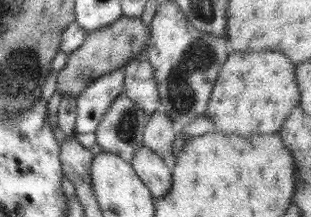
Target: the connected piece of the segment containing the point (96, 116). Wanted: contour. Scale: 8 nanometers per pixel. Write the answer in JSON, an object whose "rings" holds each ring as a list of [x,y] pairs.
{"rings":[[[120,67],[108,75],[98,77],[98,80],[88,84],[88,88],[84,88],[76,98],[76,134],[96,132],[102,116],[110,110],[110,104],[124,92],[124,79],[124,67]]]}

